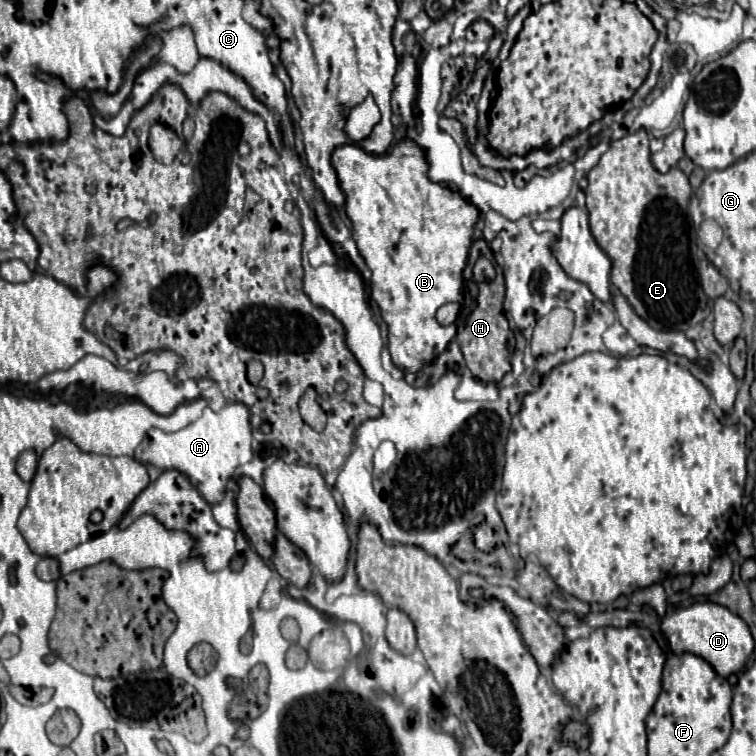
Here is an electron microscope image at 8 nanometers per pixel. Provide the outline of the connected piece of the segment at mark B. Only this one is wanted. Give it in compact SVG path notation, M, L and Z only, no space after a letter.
M410 140L392 146L384 156L374 156L364 152L360 146L346 144L334 150L332 166L346 196L344 210L352 220L354 240L372 270L370 296L380 306L382 318L388 324L388 348L392 362L402 372L416 374L416 370L422 370L436 354L446 352L448 344L456 336L456 326L440 326L436 322L436 310L448 302L464 302L464 268L480 212L460 194L428 180L428 162L424 152Z

